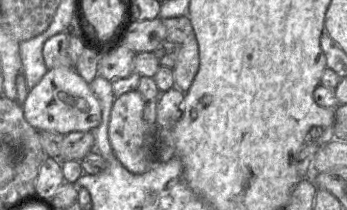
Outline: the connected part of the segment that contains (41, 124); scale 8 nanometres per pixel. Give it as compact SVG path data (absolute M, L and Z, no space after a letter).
M74 67L48 70L40 82L29 91L22 110L25 120L37 131L52 131L62 135L93 130L101 121L100 103L90 84L84 81Z

